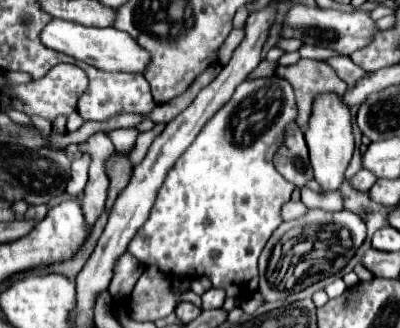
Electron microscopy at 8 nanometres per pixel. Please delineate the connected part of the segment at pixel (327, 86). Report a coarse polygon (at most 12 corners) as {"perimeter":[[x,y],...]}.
{"perimeter":[[325,62],[281,66],[295,90],[295,122],[303,130],[319,94],[343,96],[347,84]]}

